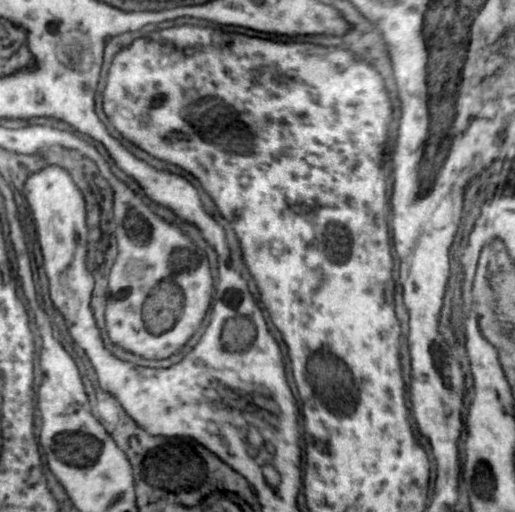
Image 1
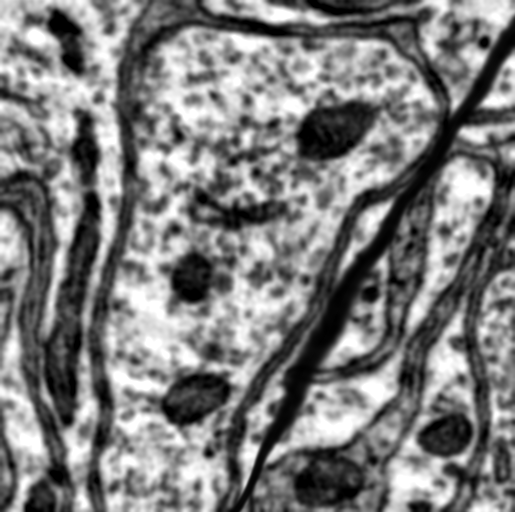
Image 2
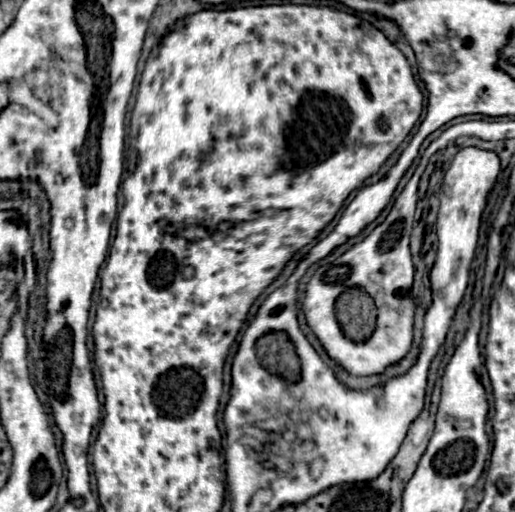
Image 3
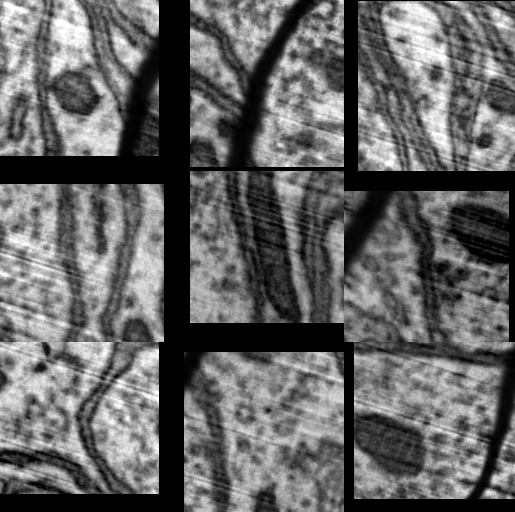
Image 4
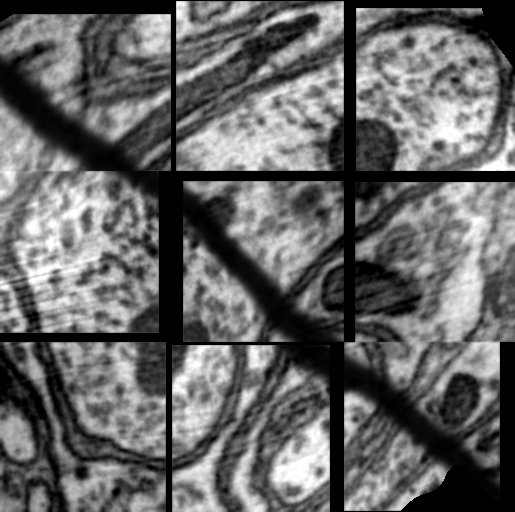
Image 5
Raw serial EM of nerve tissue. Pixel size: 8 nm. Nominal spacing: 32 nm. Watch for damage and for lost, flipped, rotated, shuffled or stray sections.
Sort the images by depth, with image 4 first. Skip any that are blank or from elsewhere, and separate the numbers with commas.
4, 5, 2, 3, 1

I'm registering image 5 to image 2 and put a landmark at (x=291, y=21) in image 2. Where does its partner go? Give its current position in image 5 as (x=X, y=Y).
(x=36, y=346)

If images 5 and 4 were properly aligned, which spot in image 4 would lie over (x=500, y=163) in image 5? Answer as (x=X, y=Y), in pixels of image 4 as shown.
(x=418, y=337)

